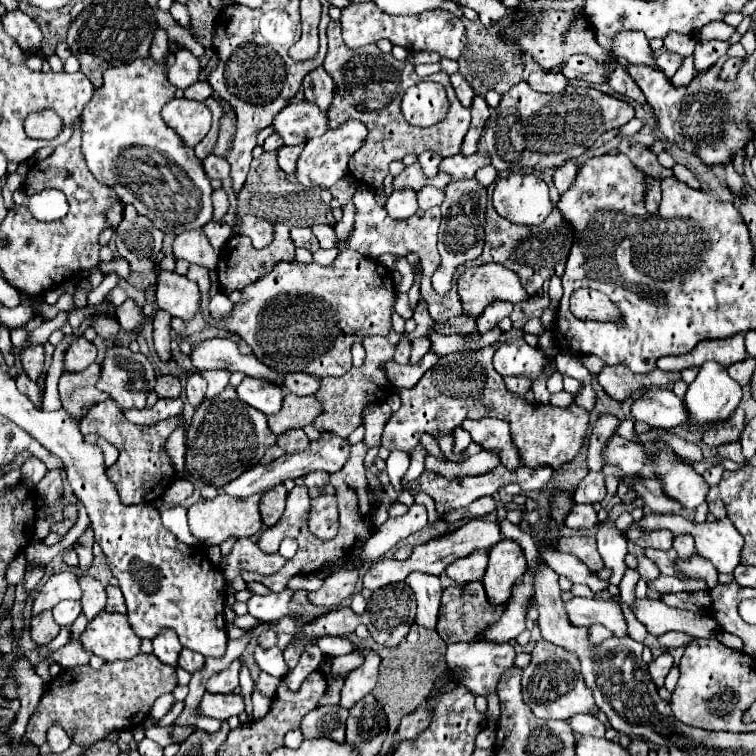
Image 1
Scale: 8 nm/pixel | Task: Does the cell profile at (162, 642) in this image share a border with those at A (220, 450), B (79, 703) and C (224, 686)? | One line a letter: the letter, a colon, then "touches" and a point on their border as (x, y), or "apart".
A: apart
B: touches (163, 662)
C: apart

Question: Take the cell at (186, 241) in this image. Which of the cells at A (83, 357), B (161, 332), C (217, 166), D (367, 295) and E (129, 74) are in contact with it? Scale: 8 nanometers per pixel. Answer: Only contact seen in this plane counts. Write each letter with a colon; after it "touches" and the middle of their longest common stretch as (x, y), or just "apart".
A: apart
B: apart
C: apart
D: touches (201, 265)
E: touches (188, 231)

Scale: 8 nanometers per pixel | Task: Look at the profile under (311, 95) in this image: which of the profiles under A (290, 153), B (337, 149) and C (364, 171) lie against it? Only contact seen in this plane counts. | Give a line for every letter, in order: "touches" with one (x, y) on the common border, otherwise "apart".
A: apart
B: apart
C: touches (333, 83)

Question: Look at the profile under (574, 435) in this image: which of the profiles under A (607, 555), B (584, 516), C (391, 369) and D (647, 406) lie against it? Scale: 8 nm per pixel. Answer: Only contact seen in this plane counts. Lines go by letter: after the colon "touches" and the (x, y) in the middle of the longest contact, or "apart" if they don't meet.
A: apart
B: apart
C: touches (419, 378)
D: apart

